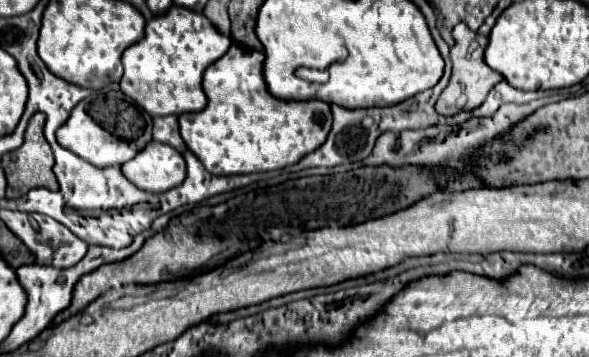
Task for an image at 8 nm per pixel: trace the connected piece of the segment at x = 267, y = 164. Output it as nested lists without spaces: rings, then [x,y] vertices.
[[[232,44],[230,50],[206,68],[204,92],[208,104],[202,112],[188,112],[180,116],[180,134],[186,146],[198,154],[198,160],[210,170],[210,174],[252,174],[270,172],[296,164],[302,156],[314,152],[326,140],[332,126],[330,104],[322,100],[282,100],[270,94],[264,80],[264,54],[246,46]]]

